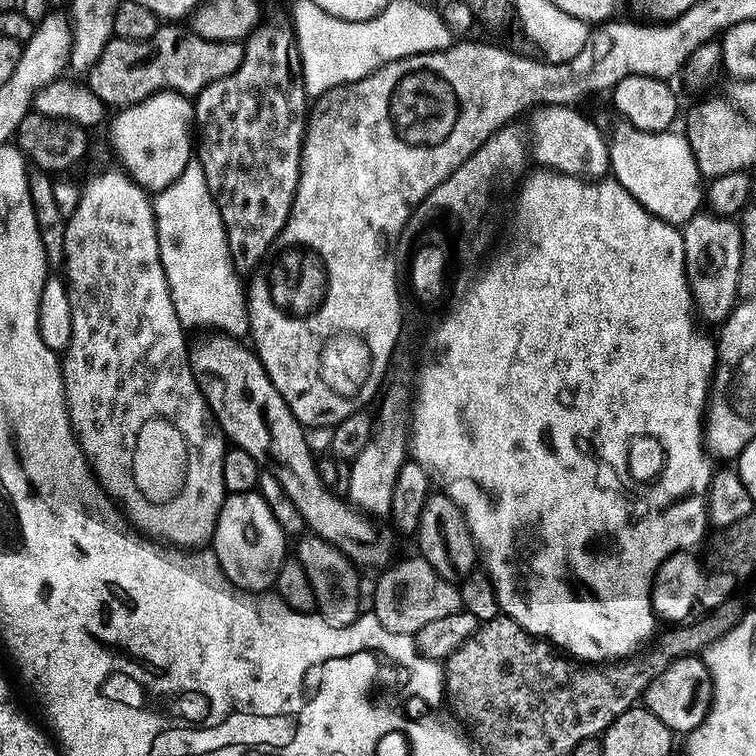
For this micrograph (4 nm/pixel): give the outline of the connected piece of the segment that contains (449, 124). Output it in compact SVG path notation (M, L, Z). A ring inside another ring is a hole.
M396 80L396 84L408 84L408 92L388 92L388 128L392 128L394 142L404 144L404 148L425 148L434 150L448 141L448 128L456 128L462 114L462 101L456 96L458 88L452 84L444 84L444 80Z

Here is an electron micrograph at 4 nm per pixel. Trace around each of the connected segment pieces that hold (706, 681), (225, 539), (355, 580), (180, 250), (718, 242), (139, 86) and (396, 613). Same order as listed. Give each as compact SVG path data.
M699 655L678 657L672 660L661 673L649 679L642 693L643 707L648 708L674 734L687 734L703 724L712 711L714 677Z
M242 492L225 499L210 548L216 551L214 559L231 587L241 592L264 594L275 585L278 570L286 559L284 540L286 534L278 526L274 514L270 514L270 506L266 506L256 492Z
M304 534L299 537L299 540L300 545L297 546L294 556L302 562L302 570L306 570L306 578L310 578L310 587L313 588L316 599L316 612L330 626L335 628L350 626L362 614L360 608L362 577L359 576L361 573L357 565L353 564L346 554L342 554L342 550L338 550L321 536Z
M193 158L189 160L188 164L184 167L184 169L180 171L179 178L172 181L171 184L168 184L167 186L165 186L161 192L155 193L154 211L156 213L156 237L158 238L158 246L160 247L160 261L162 262L162 266L164 267L164 273L166 274L166 278L168 279L168 289L170 290L170 294L172 295L172 301L174 302L174 310L176 311L176 317L180 319L181 325L183 325L183 327L188 330L191 330L191 328L221 328L221 330L224 331L221 333L227 334L229 337L232 337L232 338L242 337L240 335L242 335L243 332L245 335L245 333L249 331L248 310L246 307L246 294L245 294L245 291L242 289L242 284L240 288L240 282L238 280L240 278L237 276L237 273L234 271L232 267L232 256L228 252L228 236L224 232L224 223L220 221L220 208L219 206L216 205L216 203L214 202L214 198L210 194L210 190L208 189L208 183L206 182L206 174L202 170L202 166L200 165L199 159Z
M704 215L691 216L683 225L684 272L688 276L688 289L692 292L695 309L710 320L723 322L738 303L736 283L740 265L740 226L732 218Z
M180 26L157 27L148 40L109 40L102 54L87 69L87 88L98 94L100 101L109 109L119 110L165 90L195 97L206 85L238 70L244 57L243 43L214 41L207 35L199 36L196 32L176 27Z
M423 558L393 563L379 573L380 581L375 581L370 603L371 611L386 630L412 636L426 622L442 618L446 614L461 611L460 589L455 583L442 578Z

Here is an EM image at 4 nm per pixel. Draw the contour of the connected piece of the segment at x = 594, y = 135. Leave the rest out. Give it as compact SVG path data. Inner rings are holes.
M549 104L531 113L532 136L530 132L530 152L534 160L545 169L560 172L563 176L579 176L589 182L607 177L610 172L610 144L600 133L600 128L592 120L587 120L575 107L562 104Z

